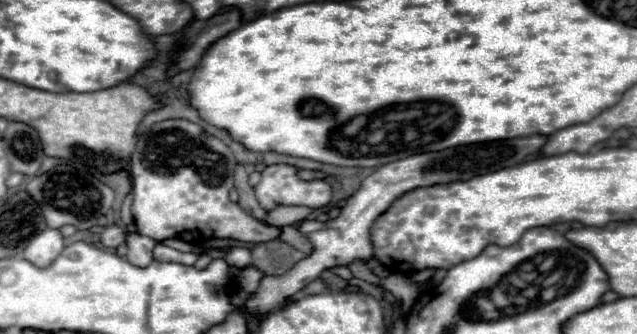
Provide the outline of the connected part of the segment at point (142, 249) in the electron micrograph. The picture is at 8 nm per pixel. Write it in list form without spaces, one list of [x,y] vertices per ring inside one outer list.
[[[127,232],[125,234],[125,242],[127,242],[127,260],[135,266],[147,266],[153,262],[153,246],[157,244],[155,240],[139,234],[139,232]]]

